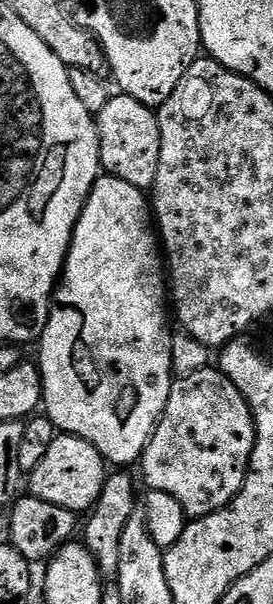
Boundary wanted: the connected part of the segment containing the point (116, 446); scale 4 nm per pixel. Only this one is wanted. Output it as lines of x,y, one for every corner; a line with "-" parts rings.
106,173
100,174
99,178
96,179
95,184
93,185
93,189
89,193
89,197
83,206
81,217
75,226
75,232
71,238
71,247
69,250
67,250
67,260
65,260
63,263
63,274
61,276
61,282
58,284
58,286
56,286
53,296
53,303
54,306
58,309
52,310
49,321
43,330
43,337
42,339
38,340
37,343
37,348
39,347
39,359
37,358
37,366
39,368
39,372
43,375
43,402
41,404
41,407
45,412
46,418
51,419
55,428
60,432
69,435
76,435
85,441
89,441
89,445
93,445
95,448
97,448
100,453
103,454
103,458
107,460
108,464
115,466
116,463
116,465
119,466
116,468
119,469
127,469
127,466
129,466
130,463
138,464
143,458
143,451
145,448
147,448
147,443
151,440
151,434
155,432
155,426
159,424
159,418
163,416
163,410
169,401
169,393
171,392
171,385
173,382
173,372
171,370
171,340
173,338
173,331
170,331
170,329
167,328
167,315
165,312
163,312
166,307
167,310
169,307
169,283
165,278
165,259
161,254
161,240
157,234
156,224
153,222
153,207
149,202
148,196
141,189
137,189
137,185
129,185
129,181
121,181
117,177
113,177
112,175

